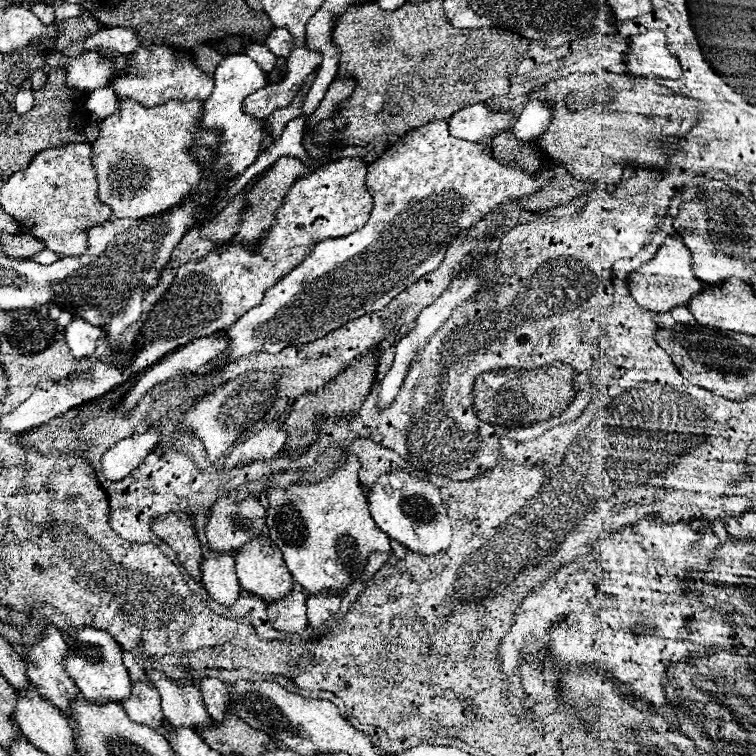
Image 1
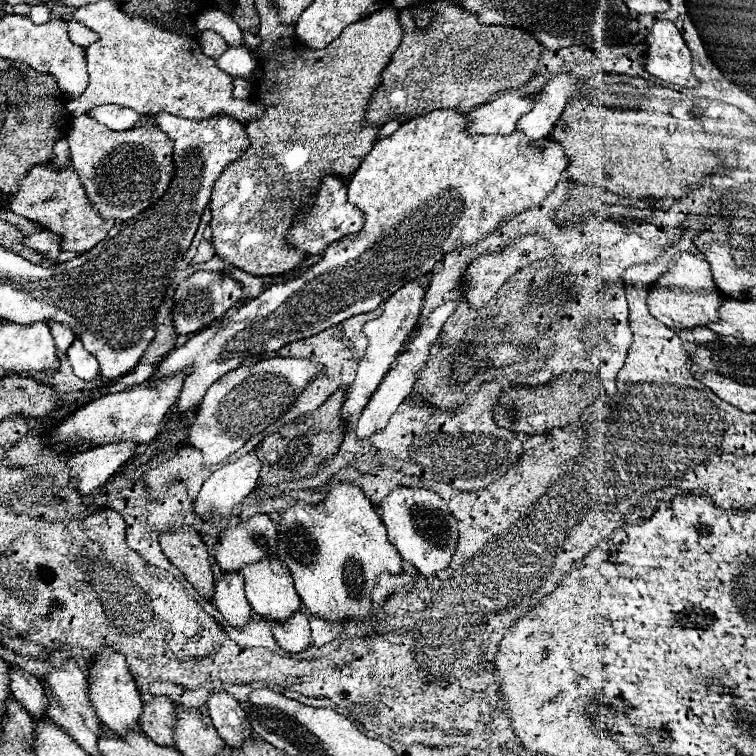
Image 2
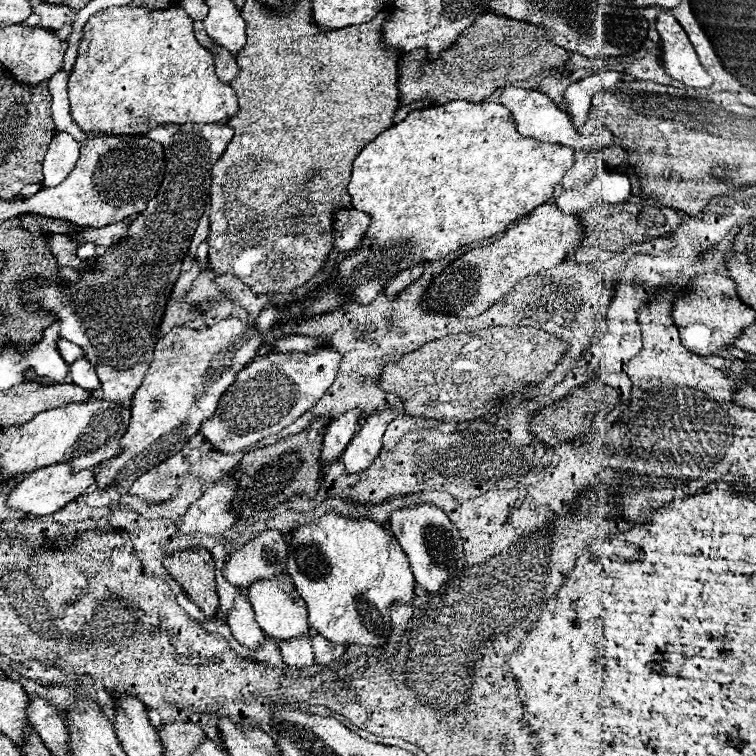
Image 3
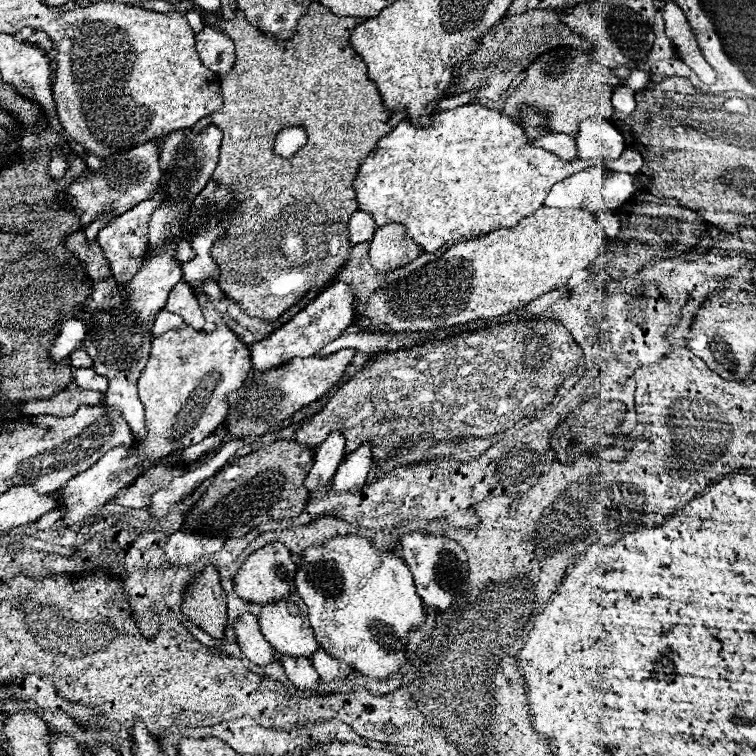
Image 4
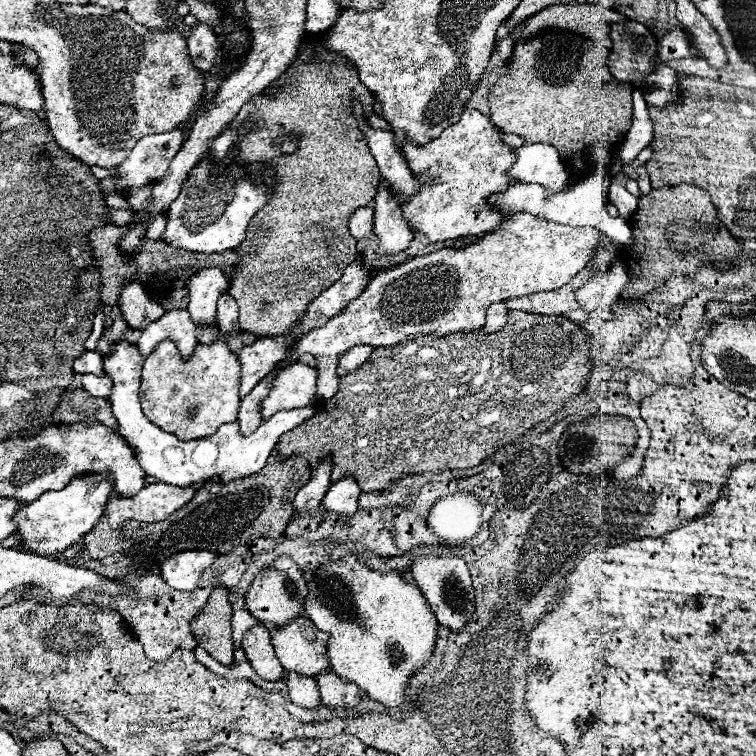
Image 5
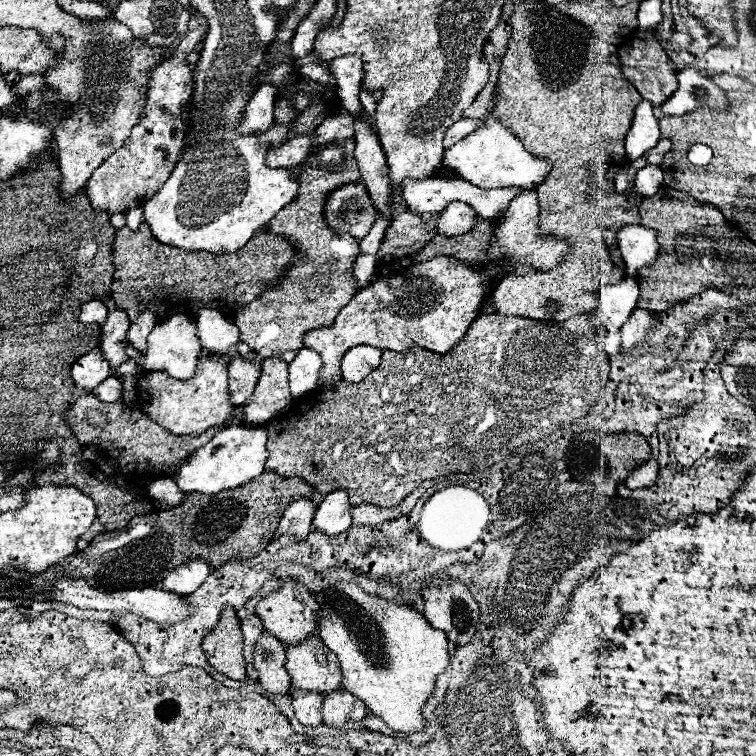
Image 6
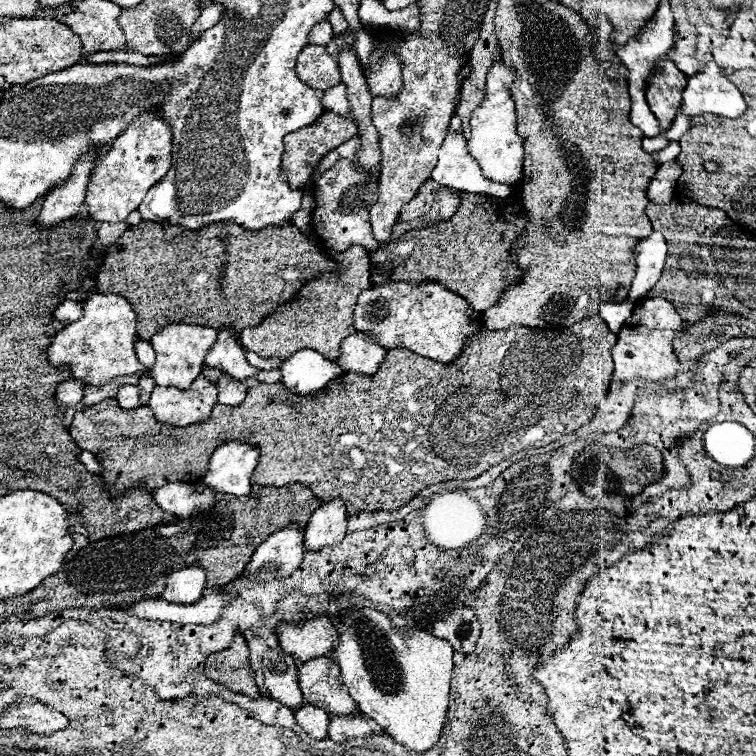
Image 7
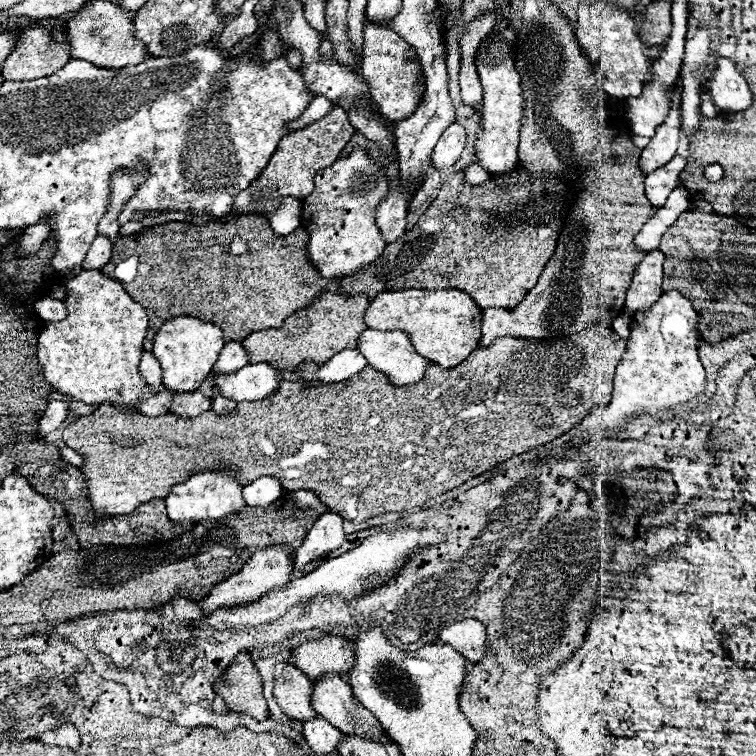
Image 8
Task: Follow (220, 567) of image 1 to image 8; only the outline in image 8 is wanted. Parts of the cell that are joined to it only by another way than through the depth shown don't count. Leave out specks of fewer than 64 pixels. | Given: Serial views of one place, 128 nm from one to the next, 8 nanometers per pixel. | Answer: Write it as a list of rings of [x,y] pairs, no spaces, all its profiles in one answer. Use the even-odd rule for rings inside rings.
[[[282,662],[274,668],[274,700],[292,720],[312,720],[316,714],[310,702],[310,678],[294,664]]]

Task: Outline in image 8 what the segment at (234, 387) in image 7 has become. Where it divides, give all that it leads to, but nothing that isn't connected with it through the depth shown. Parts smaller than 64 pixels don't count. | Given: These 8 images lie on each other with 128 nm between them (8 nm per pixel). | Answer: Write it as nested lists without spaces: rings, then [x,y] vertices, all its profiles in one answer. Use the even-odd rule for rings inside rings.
[[[220,392],[216,394],[216,398],[214,398],[214,402],[212,402],[212,410],[220,412],[220,414],[228,414],[228,412],[232,412],[234,408],[236,408],[236,402],[234,402],[234,400],[224,398]]]

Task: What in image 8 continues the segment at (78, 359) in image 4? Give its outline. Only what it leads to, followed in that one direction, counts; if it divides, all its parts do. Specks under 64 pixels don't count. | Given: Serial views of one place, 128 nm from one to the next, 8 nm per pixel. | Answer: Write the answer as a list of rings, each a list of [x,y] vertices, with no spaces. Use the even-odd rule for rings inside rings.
[[[52,400],[44,412],[44,416],[40,418],[40,424],[38,424],[38,436],[46,436],[50,434],[52,430],[56,430],[68,416],[68,402],[64,400]]]

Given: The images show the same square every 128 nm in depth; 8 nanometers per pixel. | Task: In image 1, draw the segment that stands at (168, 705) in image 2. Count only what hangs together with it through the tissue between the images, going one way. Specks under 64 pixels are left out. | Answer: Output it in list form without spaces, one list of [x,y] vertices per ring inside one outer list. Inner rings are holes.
[[[134,680],[132,692],[124,700],[122,708],[126,710],[126,714],[132,720],[136,720],[140,724],[148,724],[150,728],[158,730],[164,724],[164,716],[160,710],[160,696],[158,696],[156,688],[150,686],[148,682]]]

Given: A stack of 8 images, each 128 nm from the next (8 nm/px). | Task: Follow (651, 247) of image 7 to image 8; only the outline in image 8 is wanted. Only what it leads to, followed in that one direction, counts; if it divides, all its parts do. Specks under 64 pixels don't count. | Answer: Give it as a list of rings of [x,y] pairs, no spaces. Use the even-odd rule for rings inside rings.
[[[652,250],[644,256],[644,260],[636,266],[632,284],[626,292],[626,304],[624,314],[632,316],[640,308],[650,308],[662,294],[662,264],[665,255],[660,250]]]

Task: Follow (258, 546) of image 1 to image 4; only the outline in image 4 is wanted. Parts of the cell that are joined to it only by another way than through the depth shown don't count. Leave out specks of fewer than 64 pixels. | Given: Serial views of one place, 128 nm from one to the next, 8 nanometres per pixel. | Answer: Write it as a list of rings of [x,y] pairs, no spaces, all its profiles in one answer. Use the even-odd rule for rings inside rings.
[[[288,594],[284,600],[278,602],[268,602],[264,606],[260,606],[260,614],[258,614],[258,622],[262,628],[262,634],[266,636],[266,640],[274,646],[276,652],[280,654],[288,654],[294,658],[310,658],[312,652],[318,648],[318,642],[314,638],[314,632],[310,628],[308,622],[308,606],[302,602],[302,598],[298,594]]]

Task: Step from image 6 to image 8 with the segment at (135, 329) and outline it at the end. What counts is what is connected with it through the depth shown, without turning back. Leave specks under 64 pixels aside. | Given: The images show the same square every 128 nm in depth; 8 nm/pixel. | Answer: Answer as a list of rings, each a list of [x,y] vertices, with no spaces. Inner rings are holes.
[[[142,352],[142,358],[140,358],[140,374],[144,376],[146,384],[152,388],[152,390],[158,390],[162,384],[160,384],[160,364],[158,360],[152,356],[152,352]]]

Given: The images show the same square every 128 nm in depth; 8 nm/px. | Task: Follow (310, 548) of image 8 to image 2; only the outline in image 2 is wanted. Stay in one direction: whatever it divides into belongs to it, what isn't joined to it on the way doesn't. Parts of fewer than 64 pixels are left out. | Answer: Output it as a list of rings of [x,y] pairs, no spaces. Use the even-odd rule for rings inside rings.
[[[450,300],[450,302],[442,304],[442,306],[438,306],[434,312],[430,312],[428,320],[416,328],[416,334],[414,334],[412,340],[402,348],[402,352],[398,354],[398,358],[396,358],[396,362],[392,364],[390,372],[384,376],[384,380],[380,382],[380,386],[374,390],[368,406],[364,408],[364,412],[362,412],[362,416],[360,416],[358,424],[356,424],[356,436],[358,436],[360,440],[362,440],[362,438],[368,438],[368,436],[372,436],[374,432],[378,432],[380,428],[384,428],[384,424],[388,424],[390,416],[398,410],[398,404],[410,394],[412,384],[414,384],[414,380],[416,380],[416,374],[418,374],[418,372],[426,366],[426,362],[428,362],[428,354],[430,354],[430,348],[432,348],[434,340],[438,338],[442,326],[444,326],[446,320],[454,314],[456,308],[458,308],[458,302]]]

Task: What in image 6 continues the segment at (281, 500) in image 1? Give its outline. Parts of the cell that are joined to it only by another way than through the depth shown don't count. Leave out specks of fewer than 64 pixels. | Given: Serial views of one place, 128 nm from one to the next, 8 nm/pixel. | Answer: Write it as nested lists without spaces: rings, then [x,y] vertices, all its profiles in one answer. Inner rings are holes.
[[[340,580],[332,588],[324,590],[320,598],[318,636],[336,654],[340,662],[342,688],[364,700],[370,712],[382,716],[394,732],[412,734],[416,730],[426,728],[420,710],[434,688],[436,676],[448,664],[448,646],[446,646],[446,634],[432,628],[428,620],[414,606],[394,604],[380,596],[366,594],[356,582]]]

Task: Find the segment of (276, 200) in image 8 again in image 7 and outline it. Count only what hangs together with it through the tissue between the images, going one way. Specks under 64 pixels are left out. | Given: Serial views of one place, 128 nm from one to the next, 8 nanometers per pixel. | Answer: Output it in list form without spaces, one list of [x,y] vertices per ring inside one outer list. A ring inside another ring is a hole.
[[[324,112],[314,124],[300,128],[298,132],[292,132],[284,138],[284,154],[282,154],[282,170],[290,180],[292,188],[304,188],[312,180],[312,170],[318,164],[318,160],[328,154],[332,148],[344,144],[352,136],[358,134],[356,124],[350,118],[344,118],[334,112]]]

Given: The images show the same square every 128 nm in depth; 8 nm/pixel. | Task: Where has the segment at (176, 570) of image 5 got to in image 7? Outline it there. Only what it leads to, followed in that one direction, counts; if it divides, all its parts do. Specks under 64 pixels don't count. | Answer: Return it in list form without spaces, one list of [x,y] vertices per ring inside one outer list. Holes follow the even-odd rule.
[[[182,568],[166,578],[166,588],[162,592],[164,600],[178,604],[194,604],[206,584],[206,572],[202,568]]]

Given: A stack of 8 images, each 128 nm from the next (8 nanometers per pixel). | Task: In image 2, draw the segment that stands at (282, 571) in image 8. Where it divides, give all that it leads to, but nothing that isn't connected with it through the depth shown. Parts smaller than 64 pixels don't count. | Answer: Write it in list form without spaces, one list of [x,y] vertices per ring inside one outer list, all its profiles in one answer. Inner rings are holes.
[[[412,280],[404,288],[400,288],[398,292],[394,292],[384,302],[386,308],[384,308],[384,314],[382,316],[378,316],[376,320],[364,324],[364,334],[370,340],[370,346],[368,346],[368,352],[364,354],[364,358],[358,364],[356,380],[352,382],[352,388],[348,388],[348,398],[346,398],[344,408],[342,408],[342,416],[344,416],[348,428],[352,428],[356,424],[356,420],[360,418],[360,412],[368,404],[372,392],[378,388],[380,380],[392,368],[392,364],[394,364],[396,356],[400,354],[400,350],[402,350],[408,334],[416,326],[416,320],[418,320],[420,310],[422,310],[422,300],[424,300],[424,286],[418,280]]]

